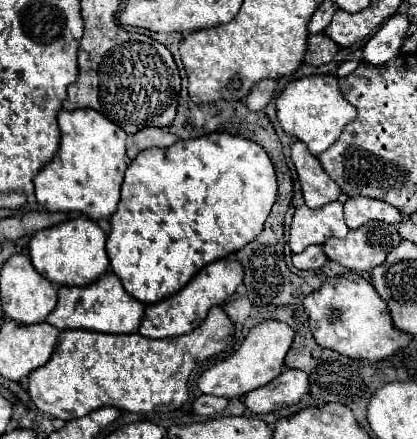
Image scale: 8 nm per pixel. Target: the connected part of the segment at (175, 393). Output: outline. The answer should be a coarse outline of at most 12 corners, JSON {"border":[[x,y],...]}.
{"border":[[233,323],[169,339],[61,331],[29,375],[39,411],[181,407]]}

